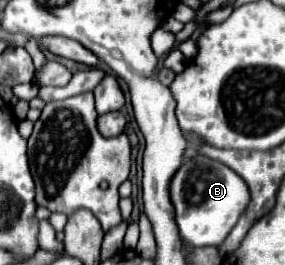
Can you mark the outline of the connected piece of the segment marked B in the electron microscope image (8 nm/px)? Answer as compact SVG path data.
M196 156L182 164L172 178L170 196L176 208L180 238L190 246L218 246L222 238L228 236L230 228L234 228L250 200L246 182L236 176L234 170L206 156Z

